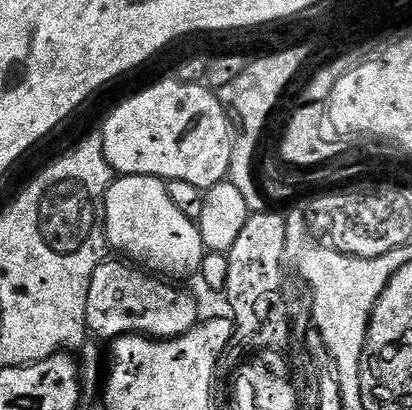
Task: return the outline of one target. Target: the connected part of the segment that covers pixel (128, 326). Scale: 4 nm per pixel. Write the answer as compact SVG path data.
M102 262L91 278L91 290L87 294L85 323L88 331L112 342L118 336L140 334L159 340L172 340L174 336L186 336L196 324L197 300L189 292L176 288L176 283L158 278L137 266Z

